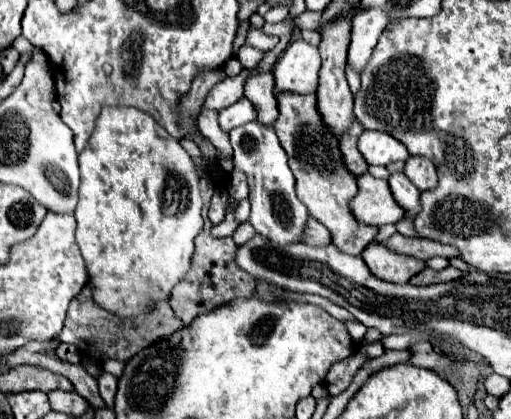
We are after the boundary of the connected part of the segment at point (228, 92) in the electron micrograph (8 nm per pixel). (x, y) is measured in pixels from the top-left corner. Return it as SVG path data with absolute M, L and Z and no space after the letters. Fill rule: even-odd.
M242 70L238 76L234 78L226 78L214 92L210 92L210 98L206 98L204 106L214 108L214 110L222 110L230 104L234 104L236 100L240 100L244 96L244 82L246 78L250 78L252 70Z

